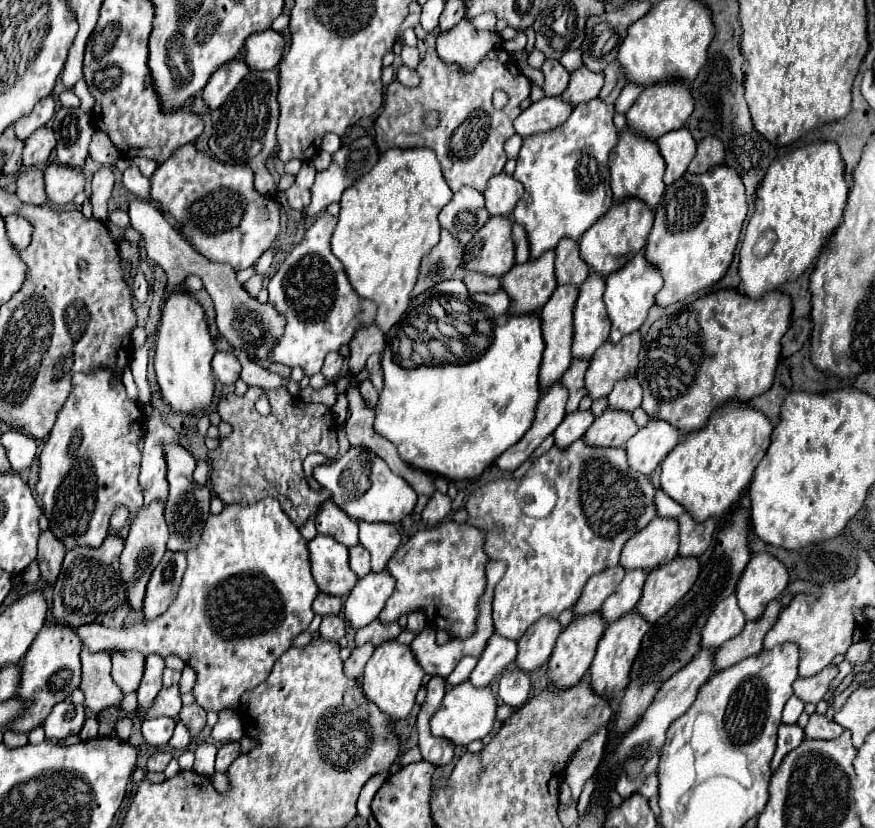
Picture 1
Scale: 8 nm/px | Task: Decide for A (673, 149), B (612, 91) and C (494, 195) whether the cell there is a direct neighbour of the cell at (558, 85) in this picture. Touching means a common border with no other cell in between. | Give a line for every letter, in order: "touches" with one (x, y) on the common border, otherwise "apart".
A: apart
B: apart
C: apart

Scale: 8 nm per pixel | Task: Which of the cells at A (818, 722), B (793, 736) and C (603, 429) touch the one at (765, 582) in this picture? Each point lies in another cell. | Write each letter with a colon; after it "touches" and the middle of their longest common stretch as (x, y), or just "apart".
A: apart
B: apart
C: apart

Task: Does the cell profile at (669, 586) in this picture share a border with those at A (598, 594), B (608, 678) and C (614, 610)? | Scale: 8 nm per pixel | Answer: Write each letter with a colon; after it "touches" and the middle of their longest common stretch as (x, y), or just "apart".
A: apart
B: touches (642, 616)
C: touches (642, 591)

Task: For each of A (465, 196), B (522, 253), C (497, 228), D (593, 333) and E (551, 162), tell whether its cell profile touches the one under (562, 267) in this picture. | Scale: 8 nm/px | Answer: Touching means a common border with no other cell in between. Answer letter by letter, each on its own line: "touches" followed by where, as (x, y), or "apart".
A: apart
B: apart
C: apart
D: touches (584, 280)
E: touches (565, 237)

